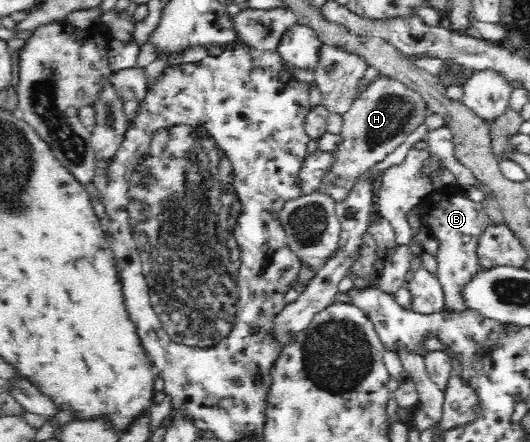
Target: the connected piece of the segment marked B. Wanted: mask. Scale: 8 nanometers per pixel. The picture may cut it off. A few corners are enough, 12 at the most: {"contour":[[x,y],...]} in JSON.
{"contour":[[443,193],[416,205],[438,241],[445,308],[481,267],[480,237],[493,224],[481,202]]}

